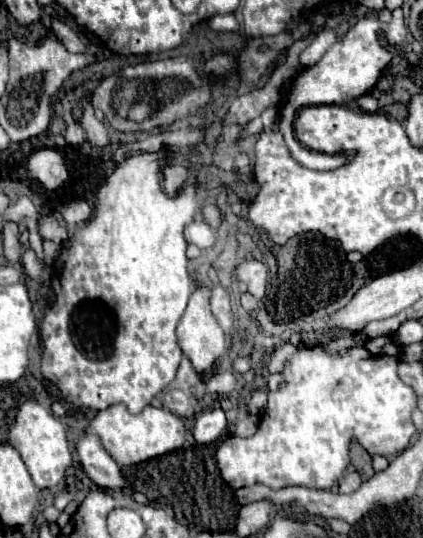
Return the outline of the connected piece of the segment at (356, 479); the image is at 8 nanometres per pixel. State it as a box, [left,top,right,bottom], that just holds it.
[340,471,362,493]

